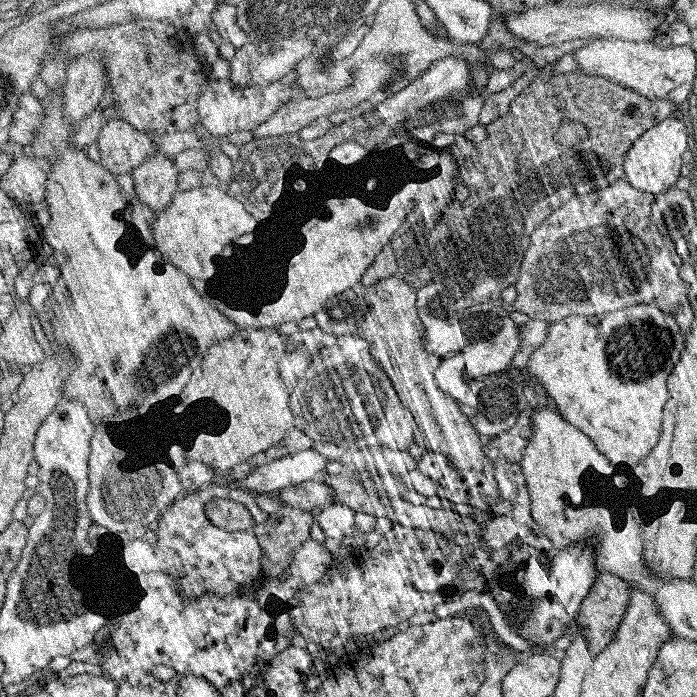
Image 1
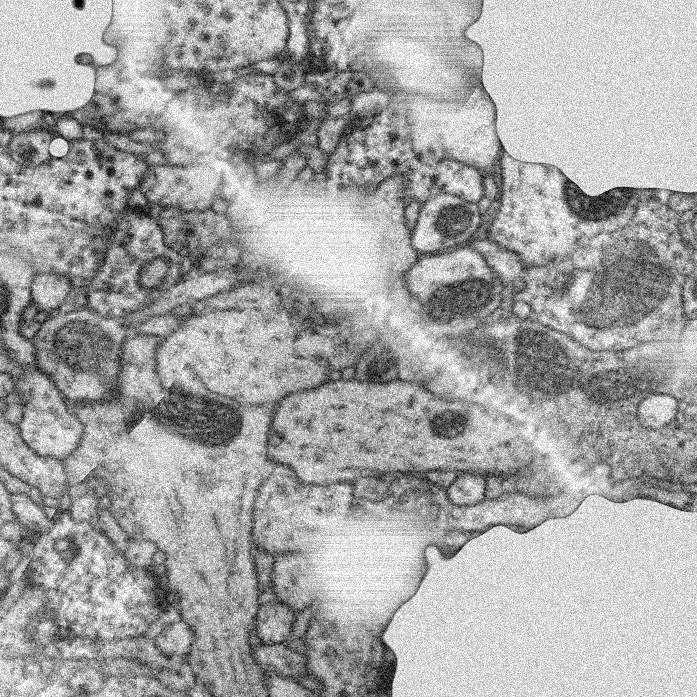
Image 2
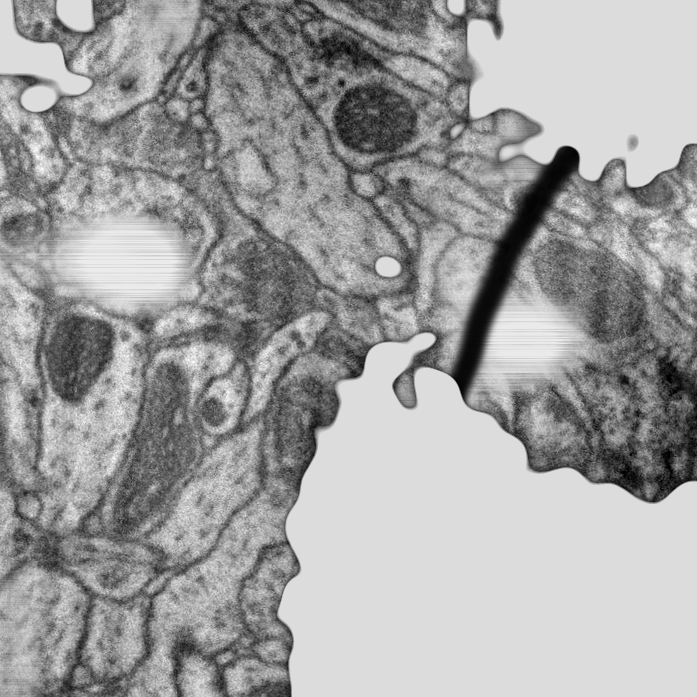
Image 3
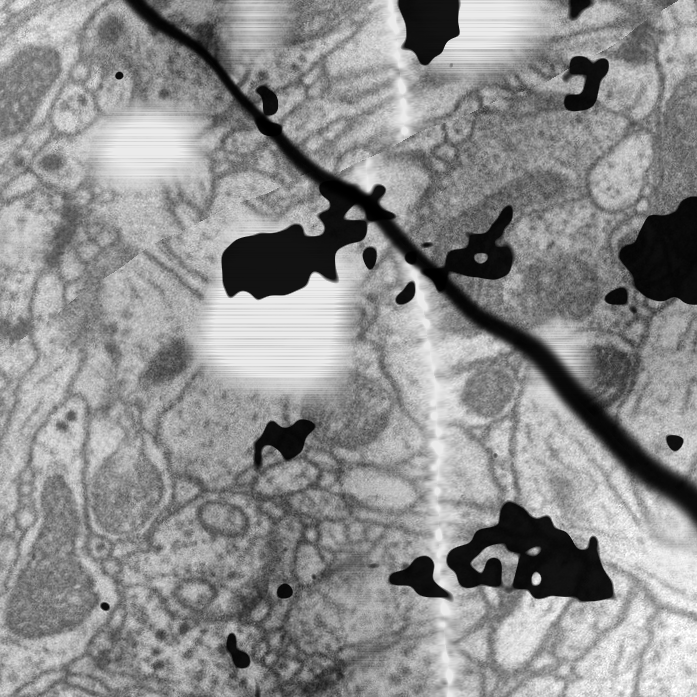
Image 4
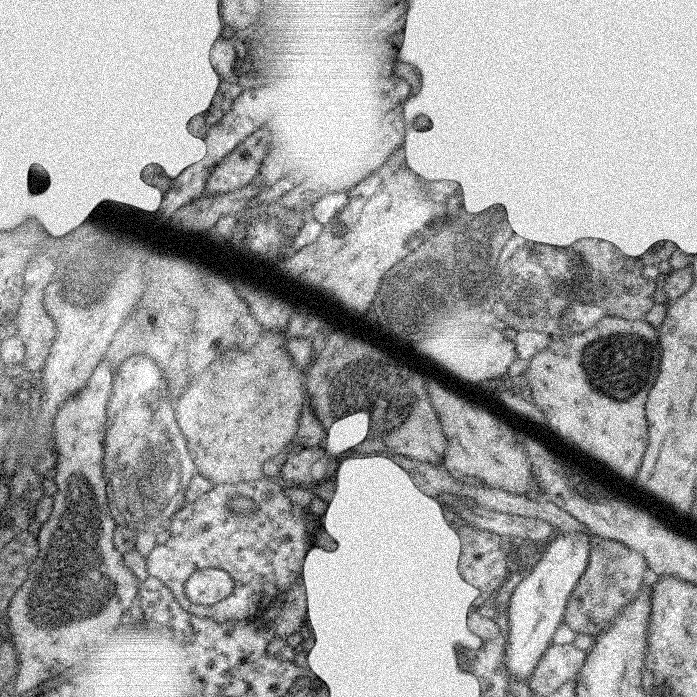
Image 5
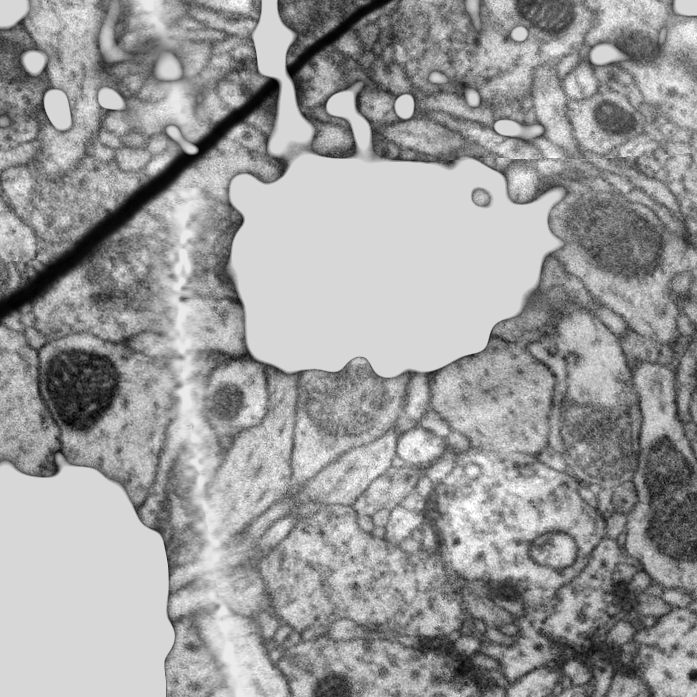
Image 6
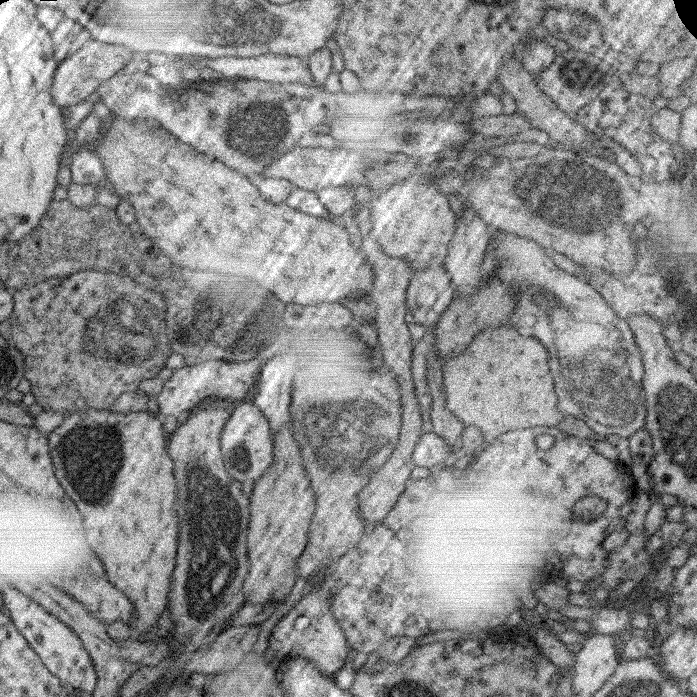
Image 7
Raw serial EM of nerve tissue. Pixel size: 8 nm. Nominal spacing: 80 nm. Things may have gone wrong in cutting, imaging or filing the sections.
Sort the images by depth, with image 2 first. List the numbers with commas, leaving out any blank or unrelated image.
2, 1, 4, 5, 6, 7, 3

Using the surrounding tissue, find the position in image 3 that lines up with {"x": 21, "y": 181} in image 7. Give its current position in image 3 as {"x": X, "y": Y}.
{"x": 129, "y": 63}

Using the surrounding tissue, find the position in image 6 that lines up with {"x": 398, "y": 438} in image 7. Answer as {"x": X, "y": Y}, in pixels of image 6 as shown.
{"x": 383, "y": 424}

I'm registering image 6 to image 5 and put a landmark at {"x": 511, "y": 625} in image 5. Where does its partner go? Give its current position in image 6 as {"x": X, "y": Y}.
{"x": 266, "y": 655}

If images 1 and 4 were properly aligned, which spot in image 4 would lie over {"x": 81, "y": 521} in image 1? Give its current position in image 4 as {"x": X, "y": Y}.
{"x": 74, "y": 531}

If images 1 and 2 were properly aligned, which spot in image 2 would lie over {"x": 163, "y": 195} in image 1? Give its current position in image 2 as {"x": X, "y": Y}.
{"x": 288, "y": 557}

